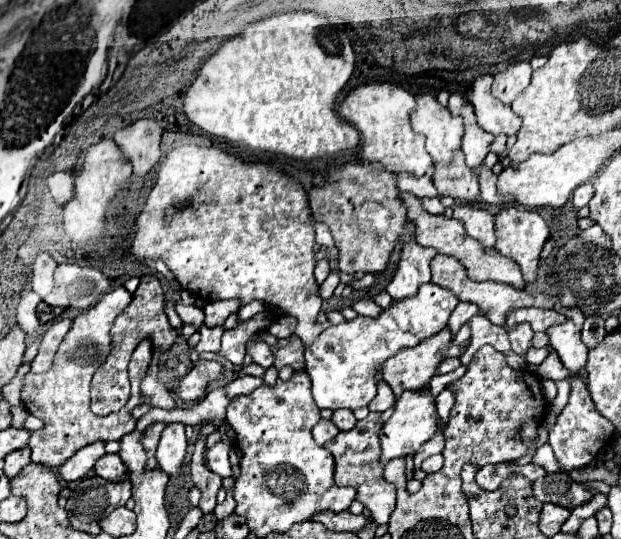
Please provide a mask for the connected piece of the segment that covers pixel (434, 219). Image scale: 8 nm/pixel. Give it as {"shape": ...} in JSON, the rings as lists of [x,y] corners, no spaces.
{"shape":[[[400,192],[398,194],[400,200],[406,204],[406,210],[408,210],[408,220],[414,224],[414,238],[420,246],[428,246],[428,248],[434,248],[438,254],[444,254],[444,256],[452,256],[456,258],[464,268],[466,268],[466,274],[470,276],[470,280],[478,280],[478,282],[486,282],[486,280],[494,280],[494,282],[502,282],[502,284],[510,284],[514,288],[524,288],[524,280],[522,280],[522,274],[520,274],[520,268],[518,264],[514,264],[514,260],[502,256],[500,252],[496,252],[494,248],[484,248],[482,244],[478,244],[474,238],[470,238],[464,230],[464,224],[462,220],[456,220],[456,218],[444,218],[444,216],[434,216],[434,214],[428,214],[420,200],[414,196],[414,194],[408,194],[408,192]]]}

